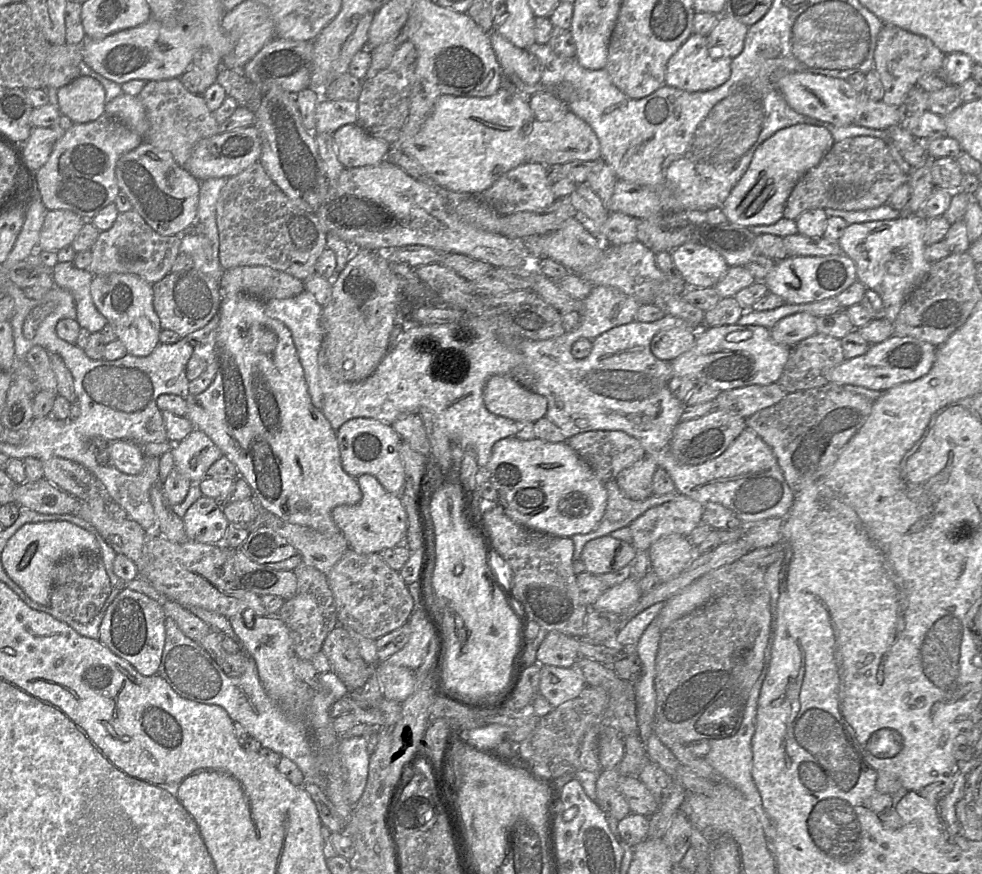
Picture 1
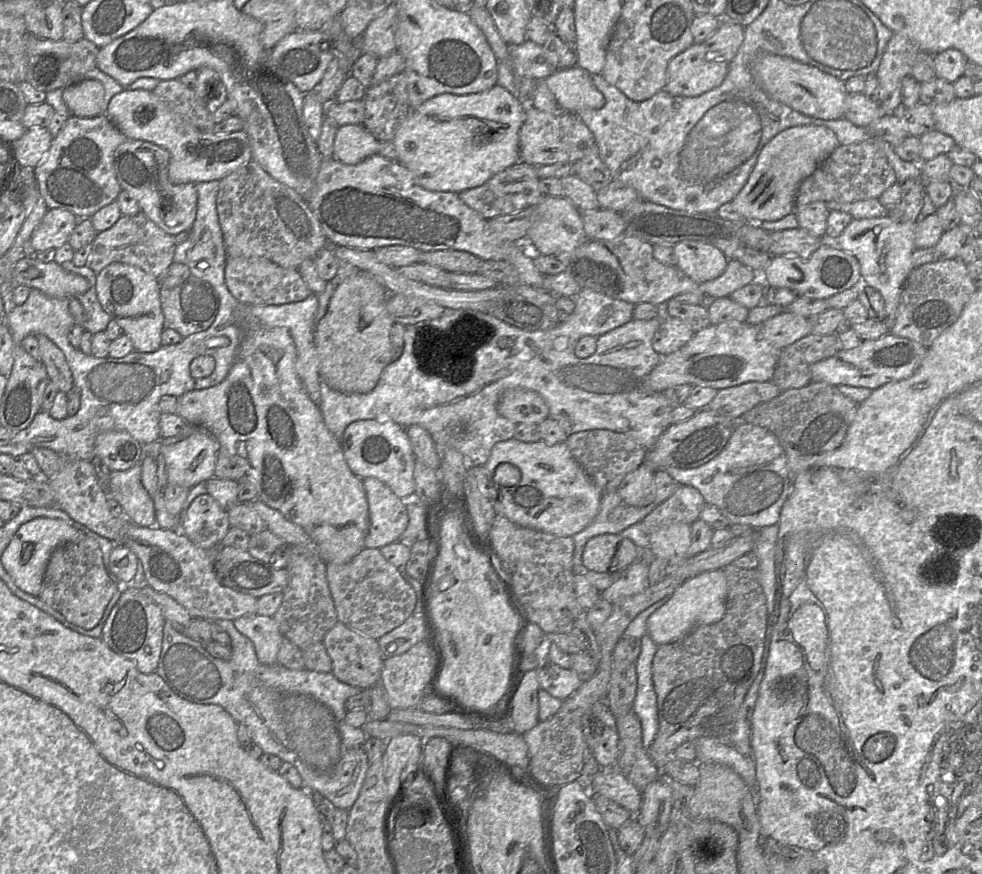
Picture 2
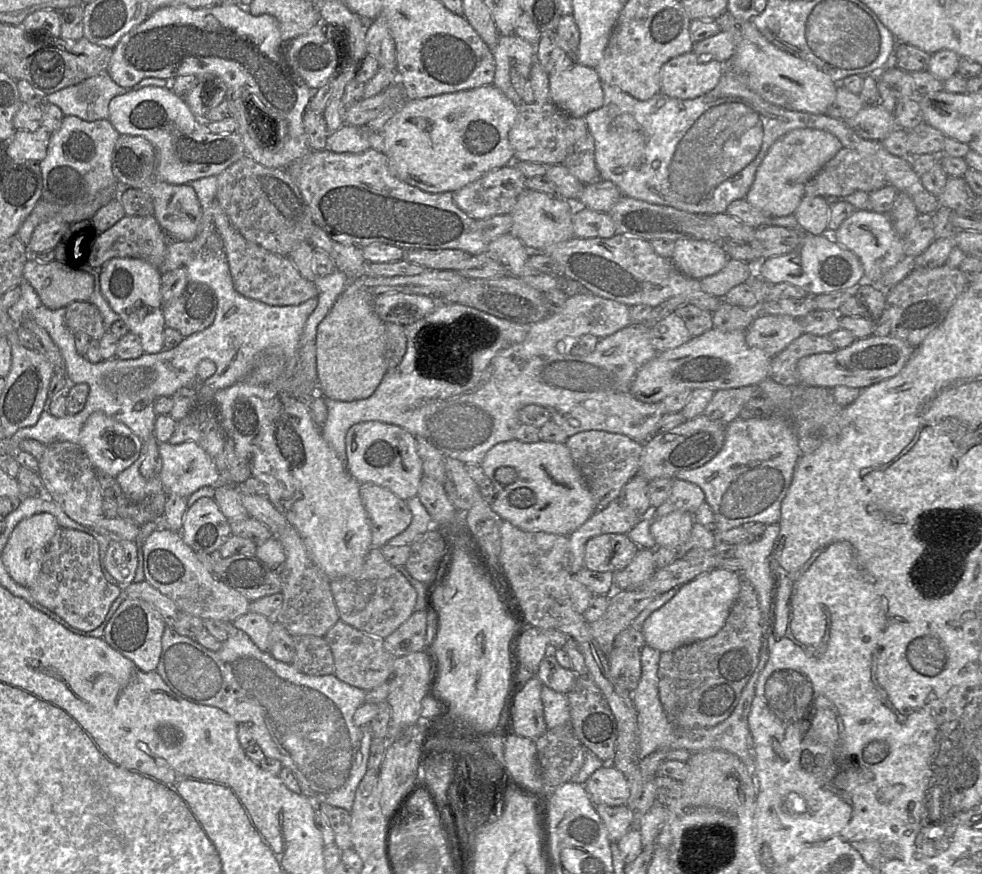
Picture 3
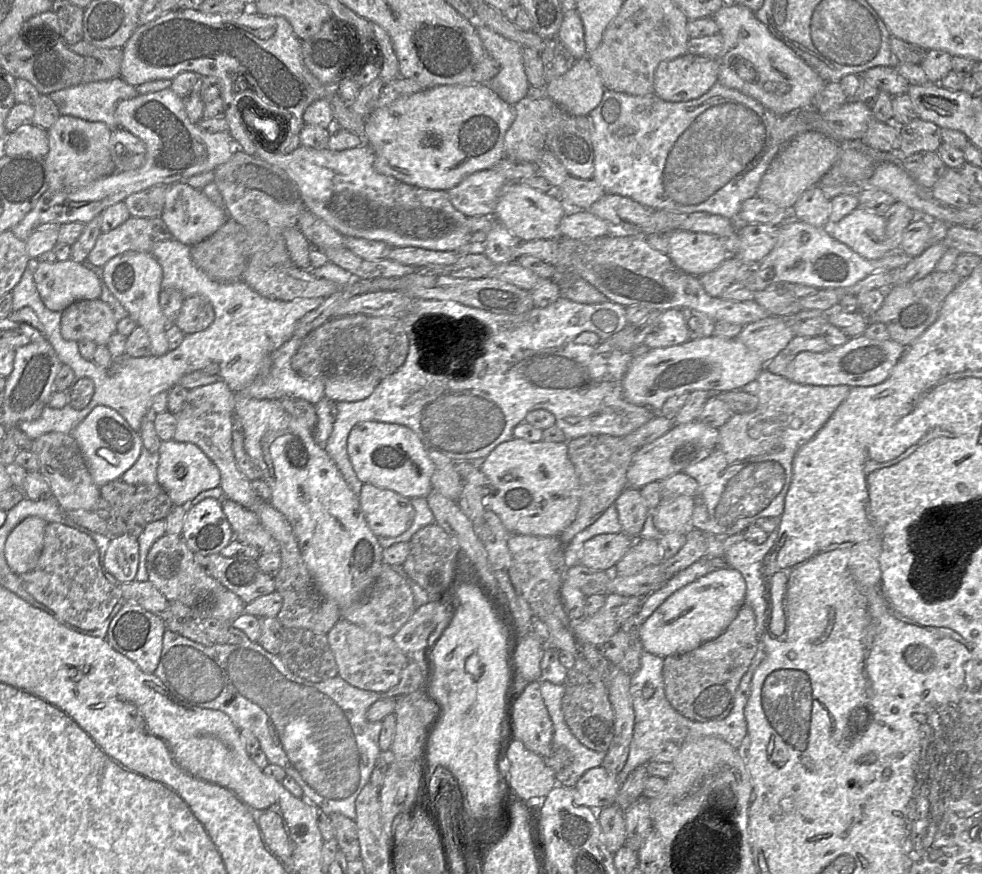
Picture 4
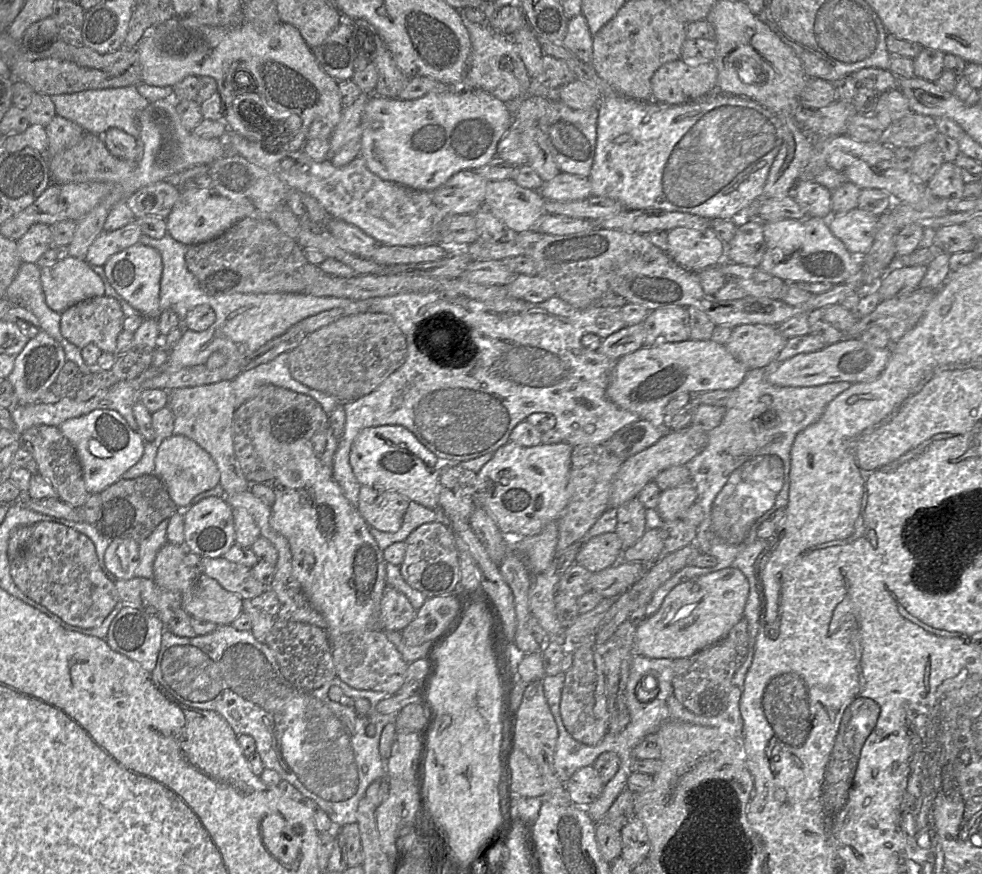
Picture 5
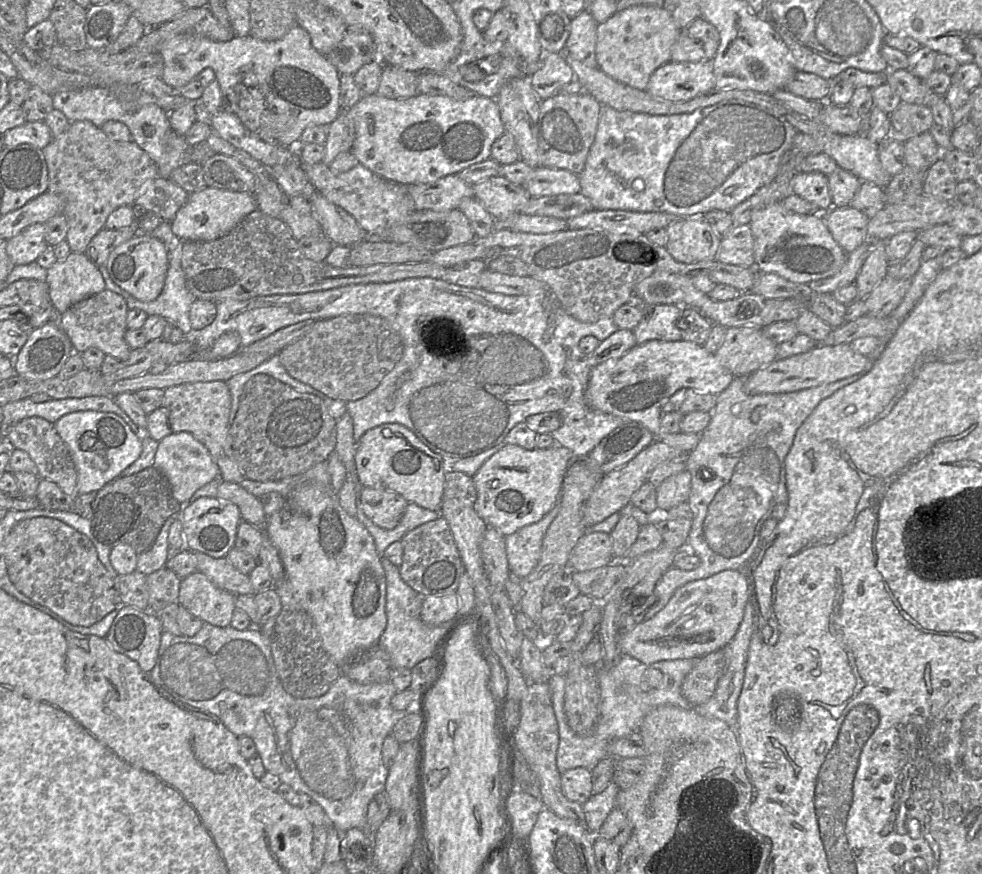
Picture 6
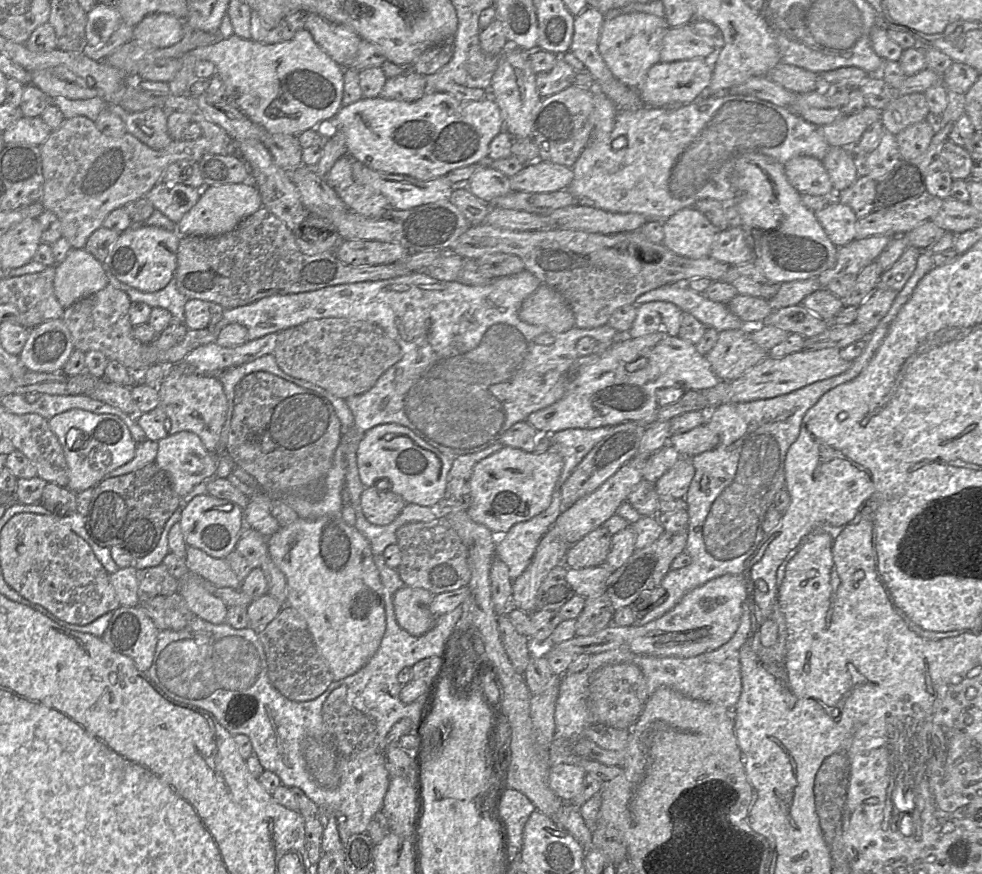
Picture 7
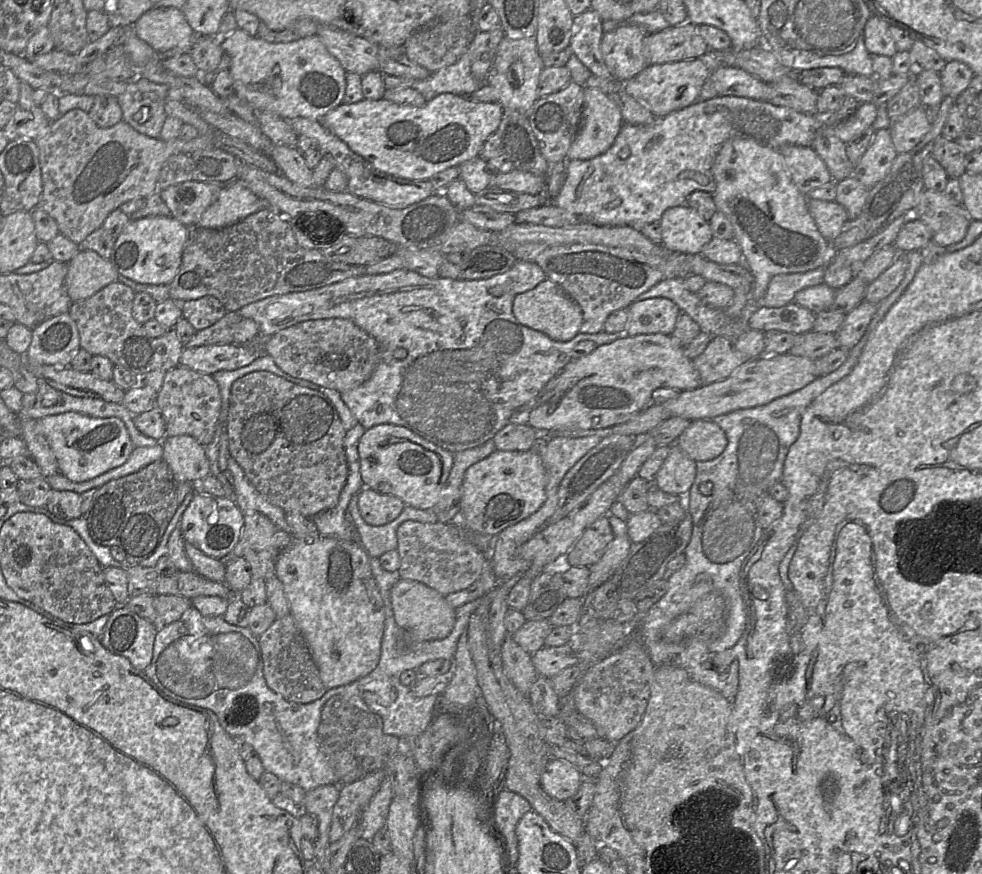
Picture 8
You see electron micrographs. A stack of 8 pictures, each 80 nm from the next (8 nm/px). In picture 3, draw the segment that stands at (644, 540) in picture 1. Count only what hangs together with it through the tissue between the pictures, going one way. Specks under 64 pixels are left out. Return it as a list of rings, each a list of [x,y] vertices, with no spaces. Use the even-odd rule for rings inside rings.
[[[673,478],[671,493],[668,499],[654,510],[654,518],[674,511],[694,514],[704,501],[704,493],[698,485]]]

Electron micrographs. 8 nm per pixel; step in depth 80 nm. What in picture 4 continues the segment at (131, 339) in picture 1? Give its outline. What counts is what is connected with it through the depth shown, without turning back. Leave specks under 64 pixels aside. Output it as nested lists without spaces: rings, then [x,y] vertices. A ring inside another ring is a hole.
[[[129,251],[110,259],[103,266],[104,281],[112,294],[127,310],[138,326],[145,329],[150,339],[151,356],[159,357],[167,352],[167,321],[159,304],[163,270],[152,253]]]

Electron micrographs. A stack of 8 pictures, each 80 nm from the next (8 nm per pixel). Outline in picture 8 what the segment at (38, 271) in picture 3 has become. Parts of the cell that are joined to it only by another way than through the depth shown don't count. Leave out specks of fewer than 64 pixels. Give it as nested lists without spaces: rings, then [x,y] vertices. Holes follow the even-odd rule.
[[[81,249],[69,262],[65,288],[72,303],[91,297],[121,276],[110,259]]]

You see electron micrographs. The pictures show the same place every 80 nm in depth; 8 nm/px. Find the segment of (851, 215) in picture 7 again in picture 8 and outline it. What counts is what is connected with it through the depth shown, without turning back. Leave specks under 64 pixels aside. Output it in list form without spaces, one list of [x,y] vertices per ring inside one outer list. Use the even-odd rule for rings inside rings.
[[[807,198],[807,206],[821,235],[829,242],[833,241],[848,220],[846,210],[836,201],[811,198]]]

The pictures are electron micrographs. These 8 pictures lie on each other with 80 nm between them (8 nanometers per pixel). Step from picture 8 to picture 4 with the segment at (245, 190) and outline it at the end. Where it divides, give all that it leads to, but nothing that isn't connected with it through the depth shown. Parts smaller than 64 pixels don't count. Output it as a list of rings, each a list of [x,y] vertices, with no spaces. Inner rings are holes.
[[[183,182],[167,185],[165,205],[161,215],[173,238],[192,246],[214,234],[227,220],[226,210],[212,202],[202,190]]]

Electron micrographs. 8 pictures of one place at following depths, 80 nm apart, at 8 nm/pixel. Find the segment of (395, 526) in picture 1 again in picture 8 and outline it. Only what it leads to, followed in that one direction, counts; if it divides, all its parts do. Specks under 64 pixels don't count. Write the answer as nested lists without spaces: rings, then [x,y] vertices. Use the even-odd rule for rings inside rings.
[[[365,487],[358,494],[358,509],[371,526],[383,526],[395,520],[405,504],[391,494],[382,494]]]

